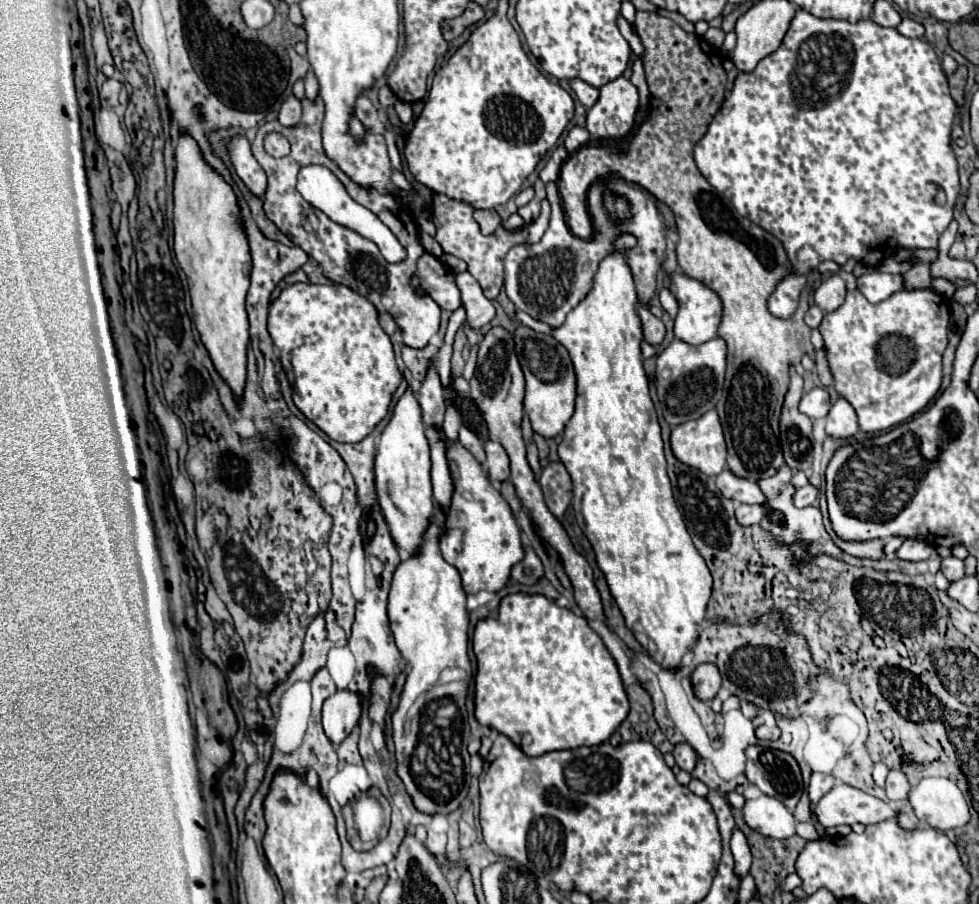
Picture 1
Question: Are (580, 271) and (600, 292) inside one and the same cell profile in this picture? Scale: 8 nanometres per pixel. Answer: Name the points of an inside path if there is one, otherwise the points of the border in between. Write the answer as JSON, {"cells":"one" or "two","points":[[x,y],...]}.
{"cells":"two","points":[[558,327],[565,322],[569,311],[572,311],[591,290],[593,277],[598,269],[599,261],[612,253],[612,242],[615,242],[617,231]]}

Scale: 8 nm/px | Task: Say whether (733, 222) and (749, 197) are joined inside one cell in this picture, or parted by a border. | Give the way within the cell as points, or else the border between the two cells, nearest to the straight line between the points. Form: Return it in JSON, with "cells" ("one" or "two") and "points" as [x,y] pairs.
{"cells":"two","points":[[701,172],[701,175],[726,200],[733,204],[739,215],[749,218],[762,230],[774,235],[781,241],[783,247]]}

